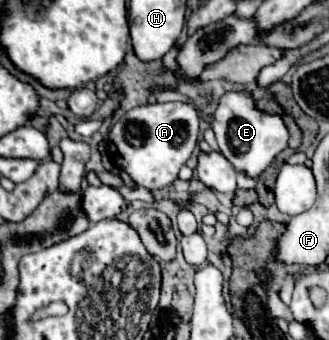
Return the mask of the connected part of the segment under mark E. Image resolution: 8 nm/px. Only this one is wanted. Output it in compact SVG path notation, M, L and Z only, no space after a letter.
M230 90L218 100L212 130L216 134L220 152L232 162L236 170L246 170L250 176L262 174L274 162L274 158L284 148L288 148L290 138L282 116L260 110L250 90Z

